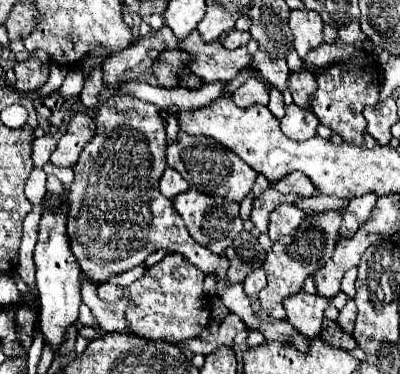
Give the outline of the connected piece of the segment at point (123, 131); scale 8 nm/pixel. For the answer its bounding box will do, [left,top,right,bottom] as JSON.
[66,96,310,352]

